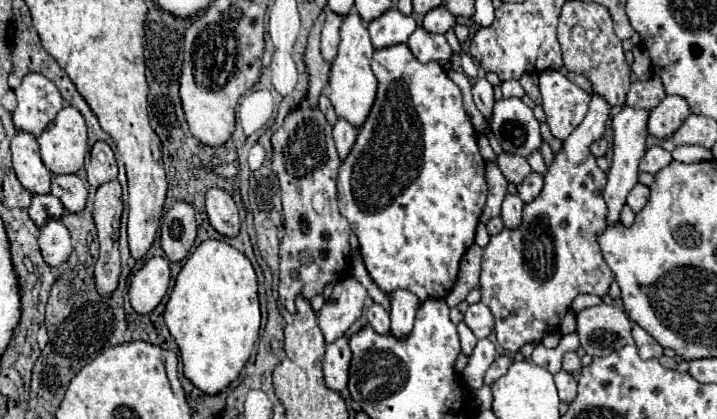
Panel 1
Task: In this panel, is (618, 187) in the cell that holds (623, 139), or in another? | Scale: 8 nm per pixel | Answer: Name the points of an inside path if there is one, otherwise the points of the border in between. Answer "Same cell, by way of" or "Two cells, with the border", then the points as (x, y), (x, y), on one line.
Same cell, by way of (618, 164)

